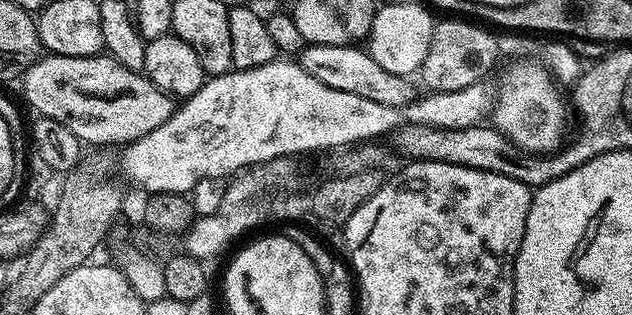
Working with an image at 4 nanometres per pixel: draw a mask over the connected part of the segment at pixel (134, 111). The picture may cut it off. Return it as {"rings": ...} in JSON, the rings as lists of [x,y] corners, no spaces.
{"rings":[[[52,54],[42,55],[30,68],[23,73],[25,80],[25,100],[34,108],[37,116],[55,118],[55,122],[63,122],[71,134],[75,134],[86,145],[89,144],[121,144],[128,146],[134,140],[151,134],[175,110],[174,97],[168,96],[163,90],[159,90],[149,81],[149,77],[127,70],[118,60],[114,60],[108,54],[99,56],[55,56]]]}

